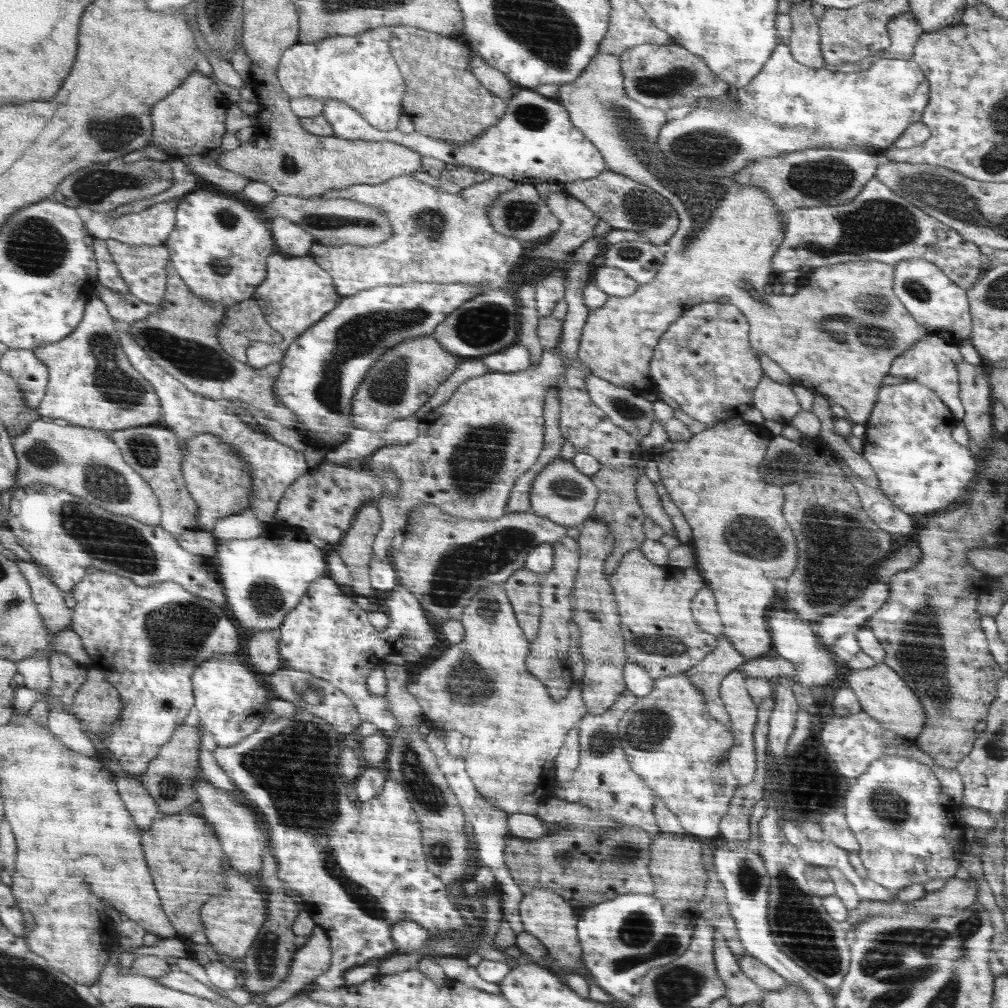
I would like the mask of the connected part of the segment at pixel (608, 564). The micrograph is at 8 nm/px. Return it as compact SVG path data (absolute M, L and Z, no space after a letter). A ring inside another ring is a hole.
M602 467L597 474L591 477L594 485L600 490L600 496L597 500L596 513L605 523L613 534L615 545L613 552L608 559L605 560L605 574L610 579L613 570L618 568L619 560L634 548L641 548L642 542L646 540L643 531L643 522L646 513L642 510L636 493L636 473L637 470L628 467L624 470L616 470L608 467Z

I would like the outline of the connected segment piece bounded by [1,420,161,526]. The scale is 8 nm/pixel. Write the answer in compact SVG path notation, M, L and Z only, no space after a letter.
M38 420L28 430L13 439L13 447L17 455L18 470L17 483L12 489L1 492L1 499L10 500L14 491L22 488L36 488L38 484L48 484L50 488L66 490L81 496L84 500L106 509L108 512L119 515L132 516L142 524L160 526L161 524L161 503L153 489L146 484L144 478L131 466L126 464L121 450L114 444L109 433L101 429L93 429L78 425L58 425L52 420Z

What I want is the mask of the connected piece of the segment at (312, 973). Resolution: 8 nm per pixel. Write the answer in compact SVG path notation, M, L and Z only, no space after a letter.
M316 925L307 939L300 942L289 967L288 976L265 995L264 1006L276 1006L290 1000L298 990L324 974L331 964L326 931Z

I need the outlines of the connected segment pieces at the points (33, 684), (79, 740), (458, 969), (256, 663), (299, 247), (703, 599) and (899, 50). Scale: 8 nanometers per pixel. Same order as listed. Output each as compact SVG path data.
M37 652L34 656L16 662L17 672L24 677L24 687L46 695L52 683L49 669L50 654Z
M72 712L68 714L49 714L46 726L55 735L60 736L62 744L84 756L96 757L99 747L84 730L82 722Z
M430 953L429 956L440 968L442 972L450 979L462 981L464 984L469 985L470 988L481 989L482 992L489 992L490 994L501 994L501 990L497 983L484 980L476 968L469 966L464 958L442 956L438 953Z
M278 630L253 633L252 638L248 641L246 658L254 672L259 672L262 676L269 676L284 668Z
M275 219L273 229L278 248L286 256L306 256L316 241L313 234L290 219Z
M708 586L701 588L698 593L698 600L694 600L694 614L698 616L698 626L712 636L724 634L725 624L717 608L716 597L713 589Z
M910 12L898 14L892 17L888 22L887 31L891 40L890 46L885 48L877 57L880 59L910 59L913 56L913 50L918 39L925 33L918 21Z

